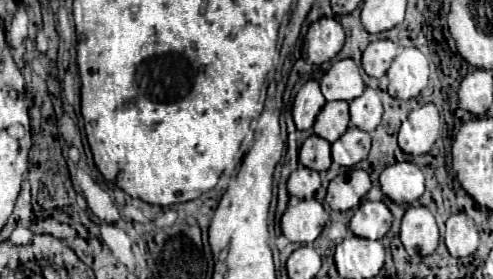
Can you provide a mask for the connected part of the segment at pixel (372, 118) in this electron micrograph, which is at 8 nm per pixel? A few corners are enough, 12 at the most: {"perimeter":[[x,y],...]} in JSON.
{"perimeter":[[379,91],[349,103],[351,125],[371,133],[383,115]]}

